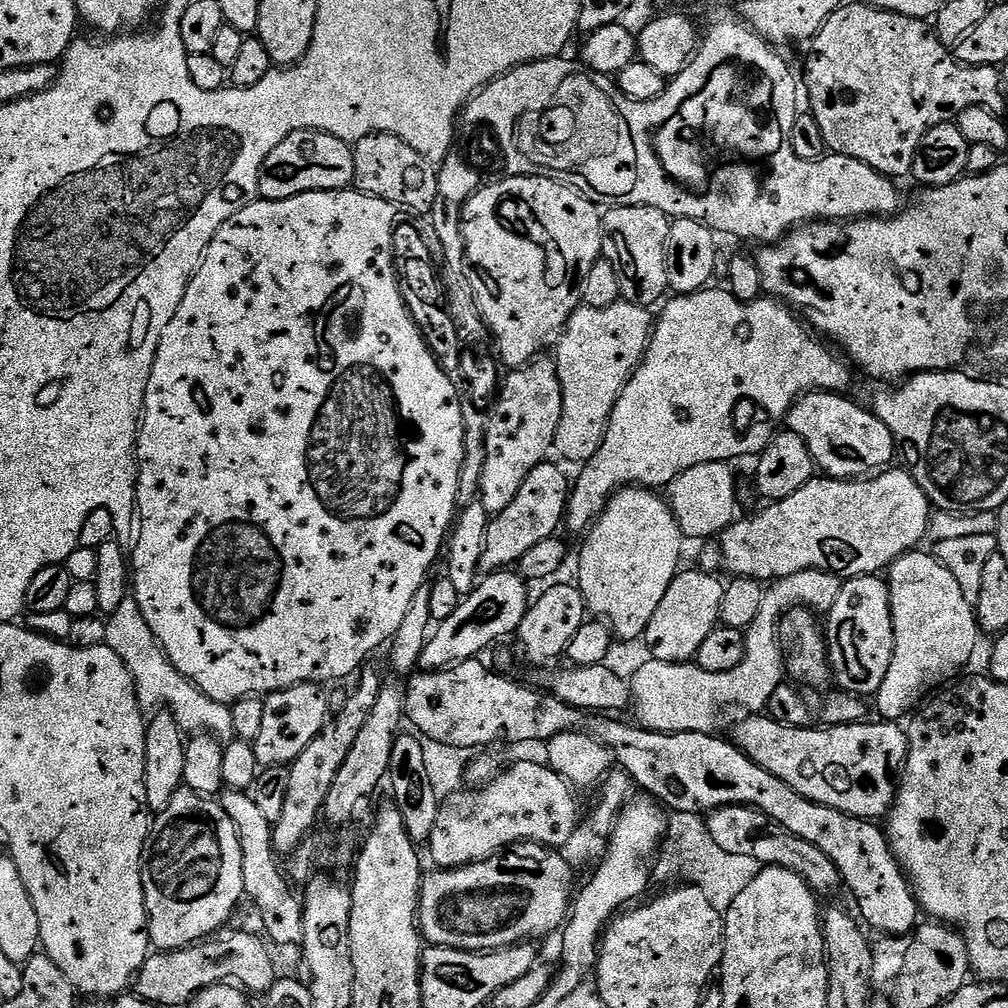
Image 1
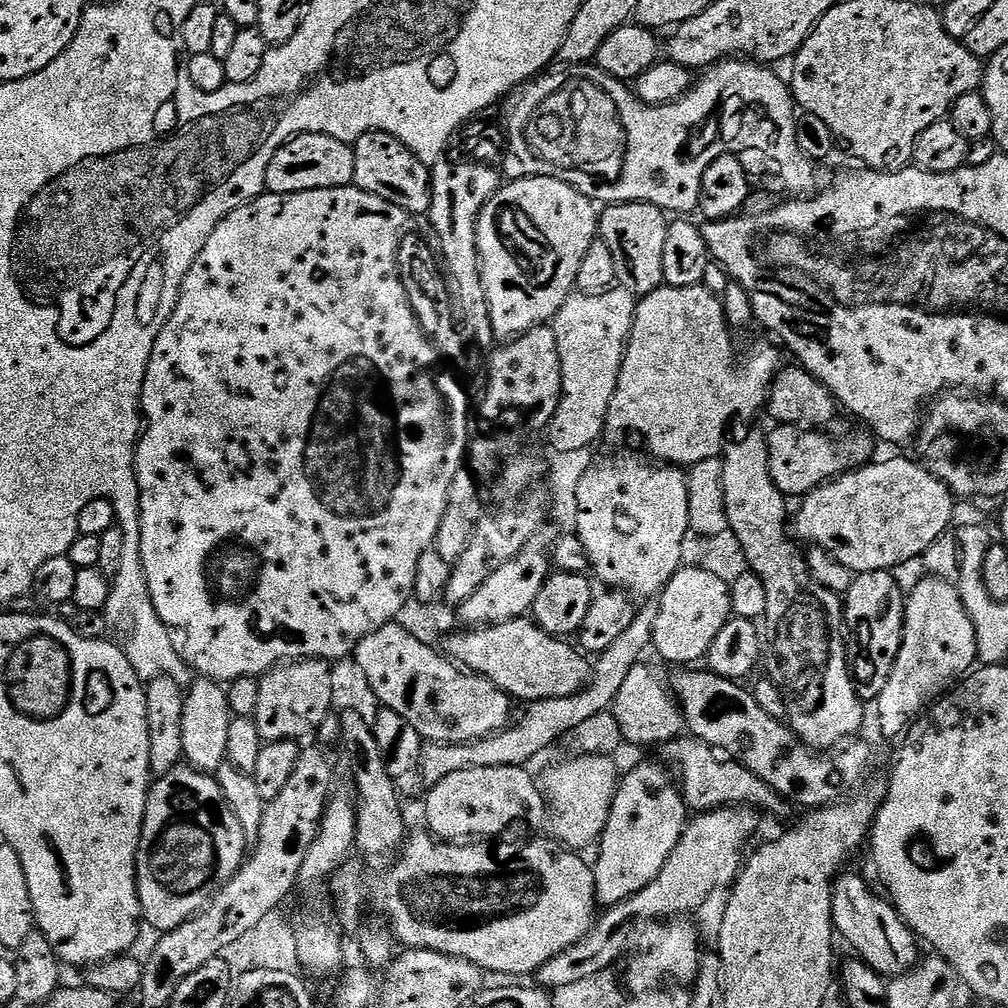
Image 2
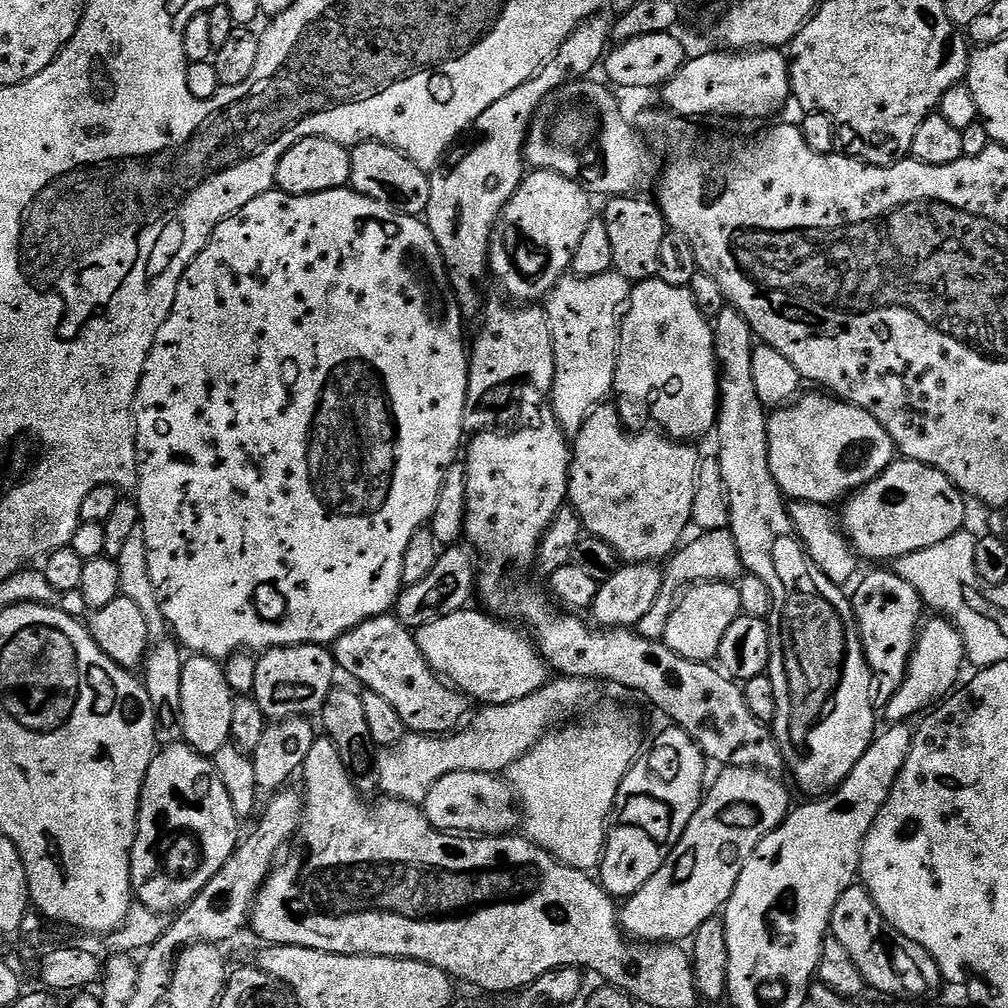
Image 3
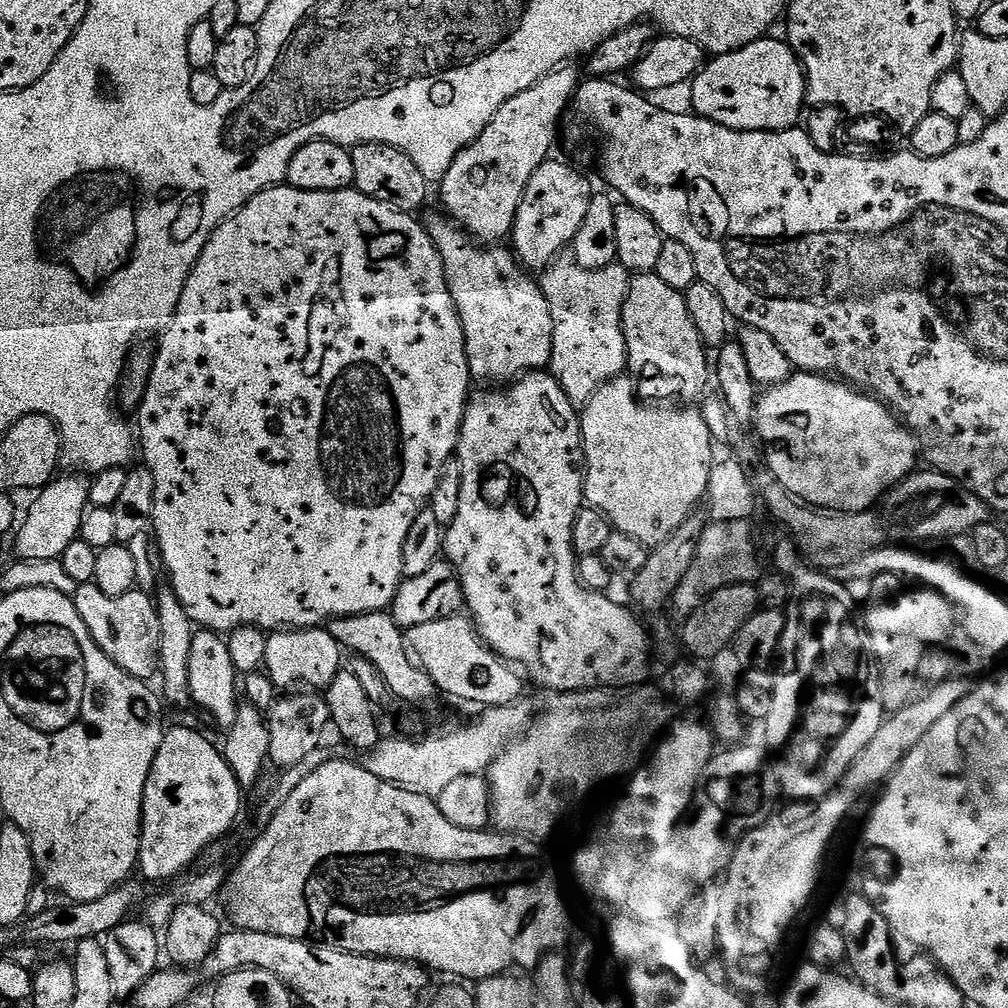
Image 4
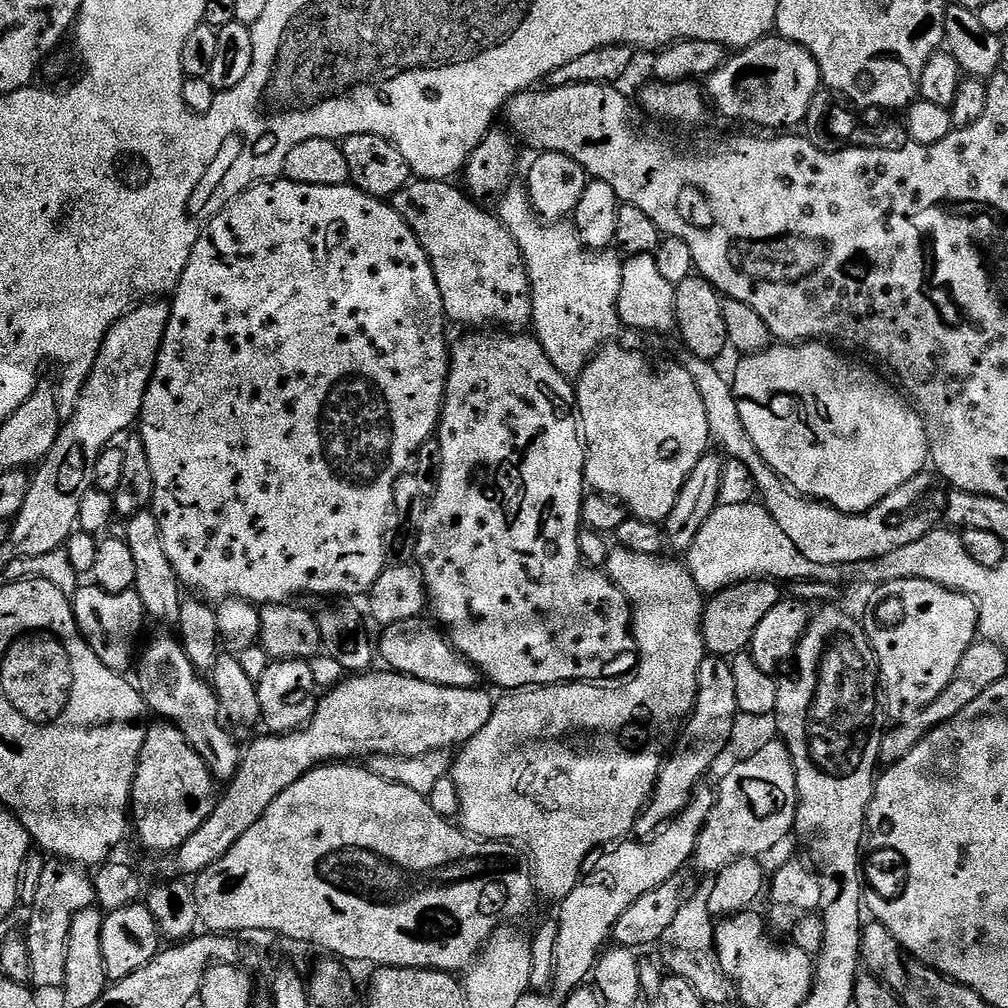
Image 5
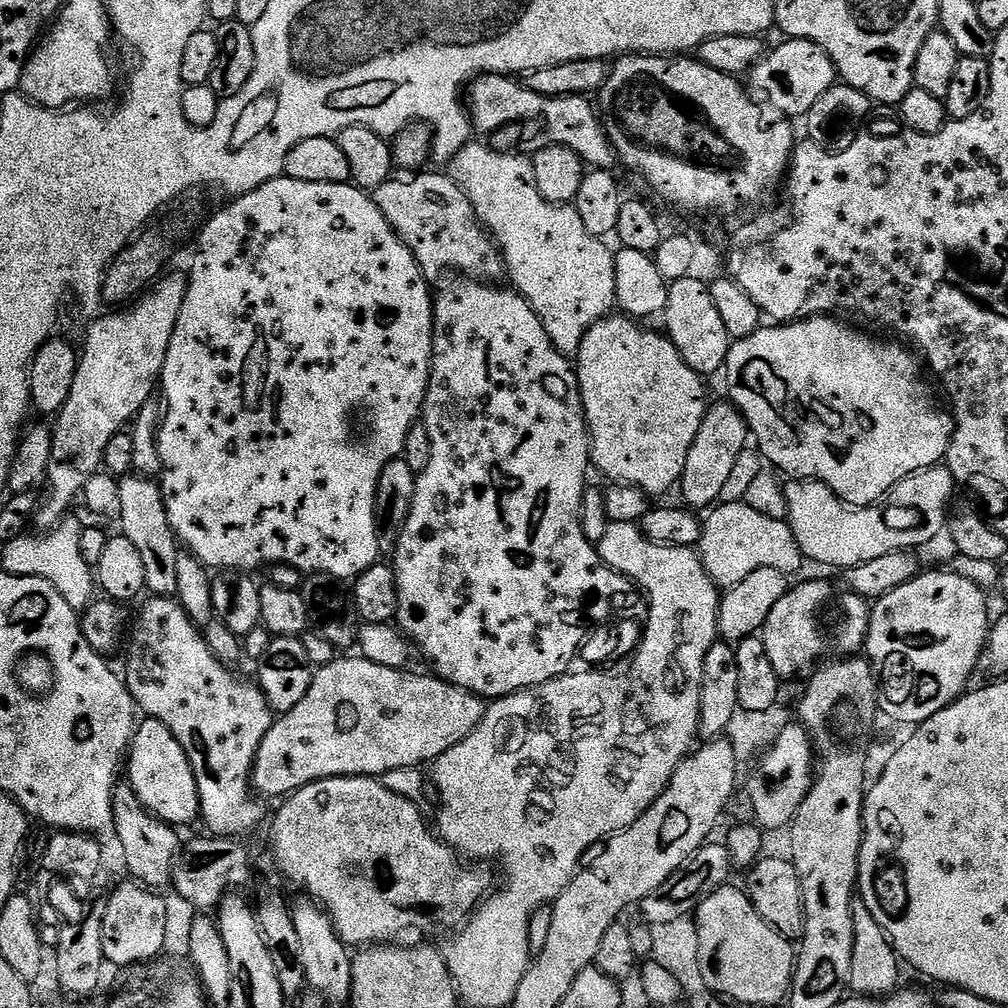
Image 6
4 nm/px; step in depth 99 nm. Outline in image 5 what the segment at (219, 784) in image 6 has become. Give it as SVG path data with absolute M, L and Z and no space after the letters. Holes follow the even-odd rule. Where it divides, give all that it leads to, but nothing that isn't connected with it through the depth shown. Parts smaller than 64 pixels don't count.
M172 635L160 636L157 640L150 641L148 649L144 653L142 651L139 653L138 664L139 660L140 680L138 679L138 687L140 697L144 700L147 711L149 713L157 712L160 715L157 717L161 721L175 724L176 729L186 738L186 742L190 742L190 746L194 746L194 750L202 758L202 762L206 762L206 766L212 771L212 775L217 781L231 781L239 770L242 755L241 745L238 746L232 741L231 734L233 735L233 733L225 727L220 717L220 703L216 697L216 692L205 677L204 680L200 677L203 675L192 665L192 659L188 657L184 647L180 645L179 639L175 635Z

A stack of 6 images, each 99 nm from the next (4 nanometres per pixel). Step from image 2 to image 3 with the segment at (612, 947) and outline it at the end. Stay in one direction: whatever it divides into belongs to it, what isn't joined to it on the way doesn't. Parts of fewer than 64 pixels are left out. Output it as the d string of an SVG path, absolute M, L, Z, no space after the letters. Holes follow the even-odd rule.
M731 766L725 767L721 772L724 773L713 784L711 781L694 818L690 818L690 826L686 826L682 838L674 846L658 874L654 874L654 878L650 878L650 882L646 882L642 890L623 901L618 915L623 931L629 937L636 936L632 938L650 944L684 942L680 940L687 941L695 937L707 920L721 915L730 894L734 894L734 886L738 882L738 874L742 874L742 866L746 866L758 842L762 842L766 834L770 834L788 817L788 792L776 781L777 777L773 773L759 768Z

